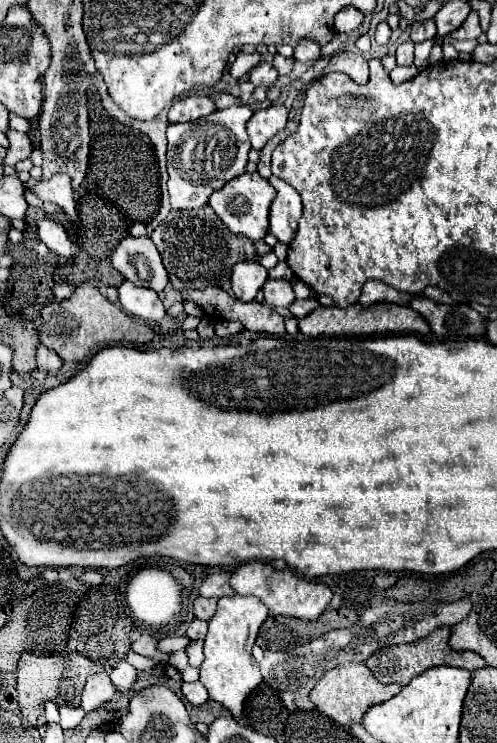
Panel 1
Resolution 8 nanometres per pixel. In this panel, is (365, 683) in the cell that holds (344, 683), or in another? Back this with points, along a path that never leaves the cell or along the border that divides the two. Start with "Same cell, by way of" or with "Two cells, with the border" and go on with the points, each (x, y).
Same cell, by way of (354, 686)

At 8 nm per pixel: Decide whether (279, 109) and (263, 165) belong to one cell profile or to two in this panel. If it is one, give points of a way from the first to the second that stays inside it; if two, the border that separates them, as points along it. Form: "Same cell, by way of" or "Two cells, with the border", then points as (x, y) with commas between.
Two cells, with the border (259, 151), (265, 147), (265, 144), (275, 134), (286, 128), (288, 124), (288, 111)

